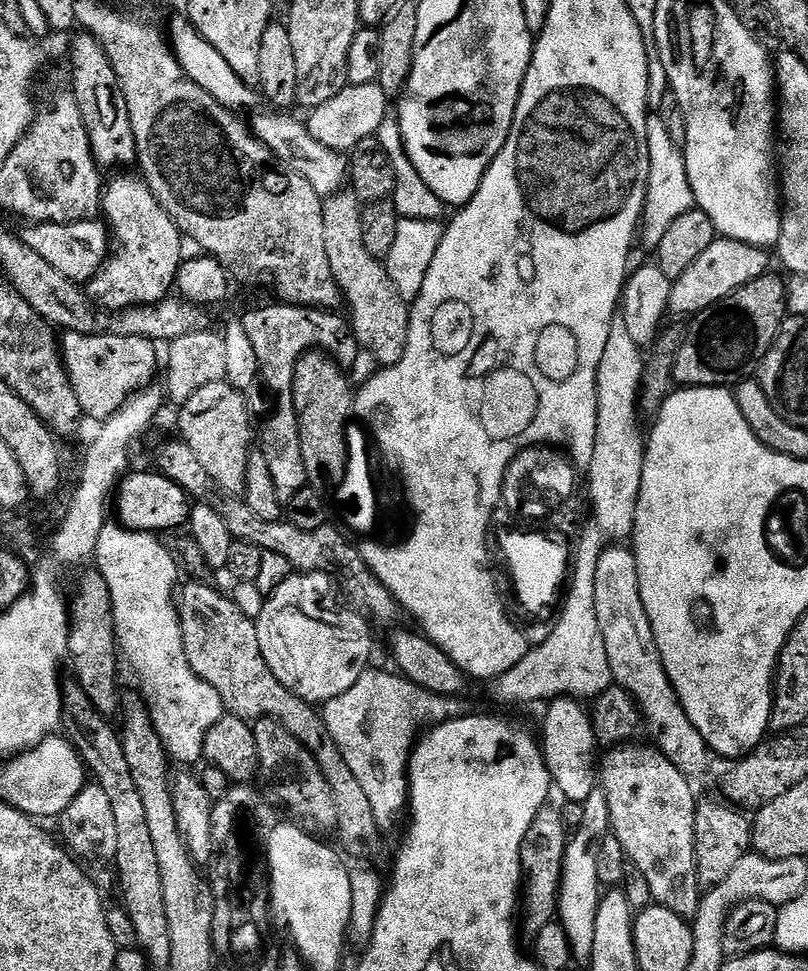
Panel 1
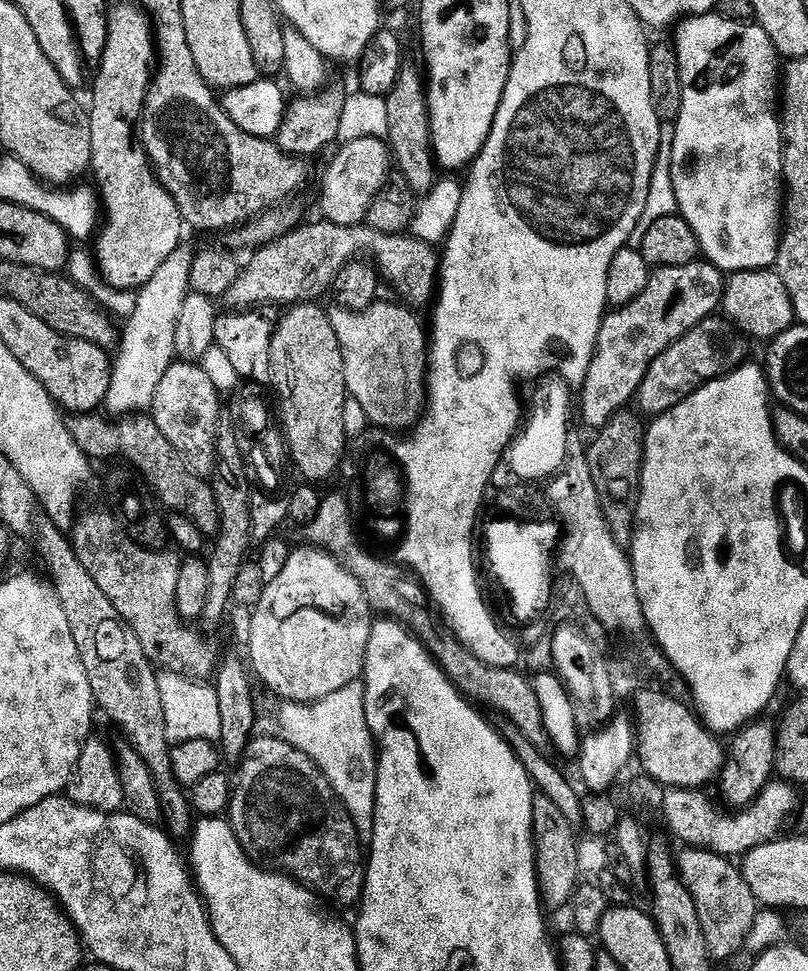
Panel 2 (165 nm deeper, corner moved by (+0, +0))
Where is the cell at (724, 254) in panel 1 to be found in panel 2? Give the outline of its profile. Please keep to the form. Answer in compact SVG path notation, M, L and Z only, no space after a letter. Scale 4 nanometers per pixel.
M703 258L686 266L657 268L649 275L646 290L634 302L613 307L605 315L590 370L578 388L580 416L586 427L604 428L616 412L625 411L633 403L650 362L721 307L725 283L725 273Z

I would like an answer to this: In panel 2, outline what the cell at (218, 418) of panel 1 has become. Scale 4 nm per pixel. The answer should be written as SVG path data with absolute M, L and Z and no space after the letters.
M173 362L150 409L152 421L166 434L170 446L184 455L188 467L202 477L208 478L217 471L216 441L222 427L220 421L222 393L210 382L203 366L196 362Z

